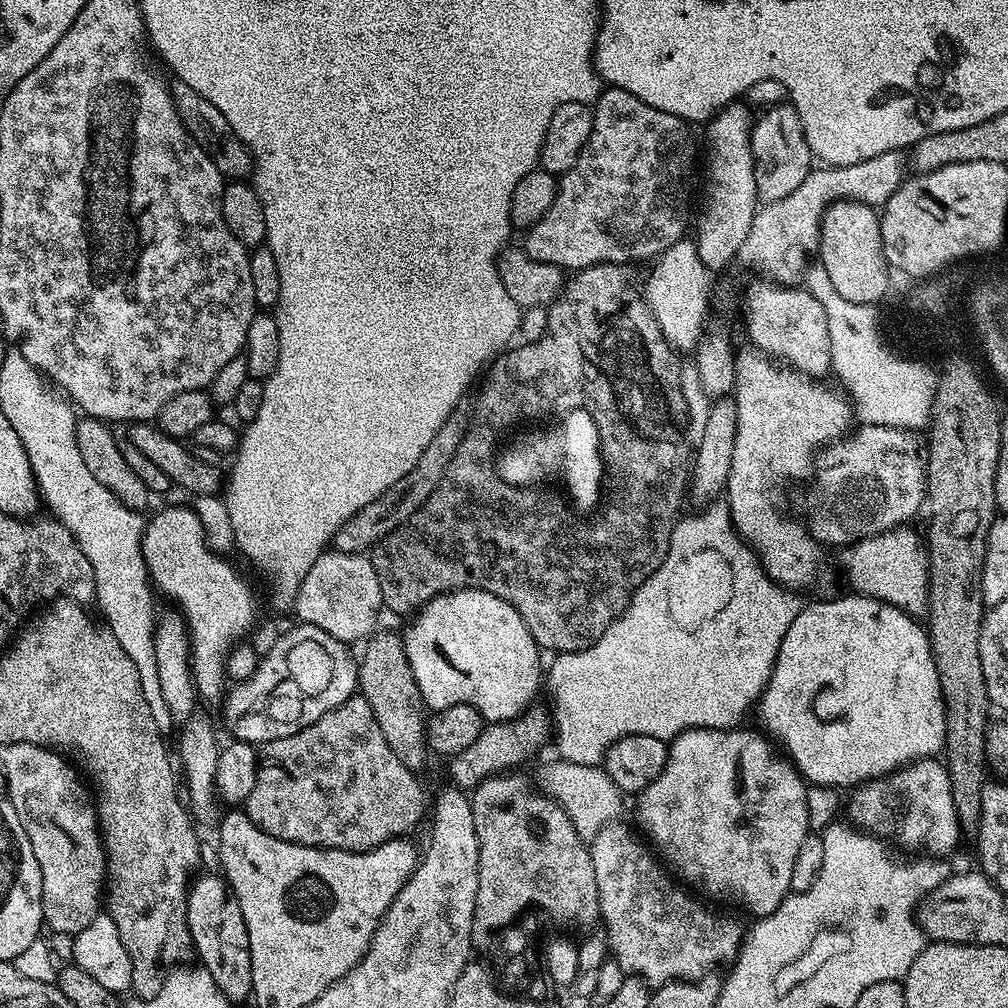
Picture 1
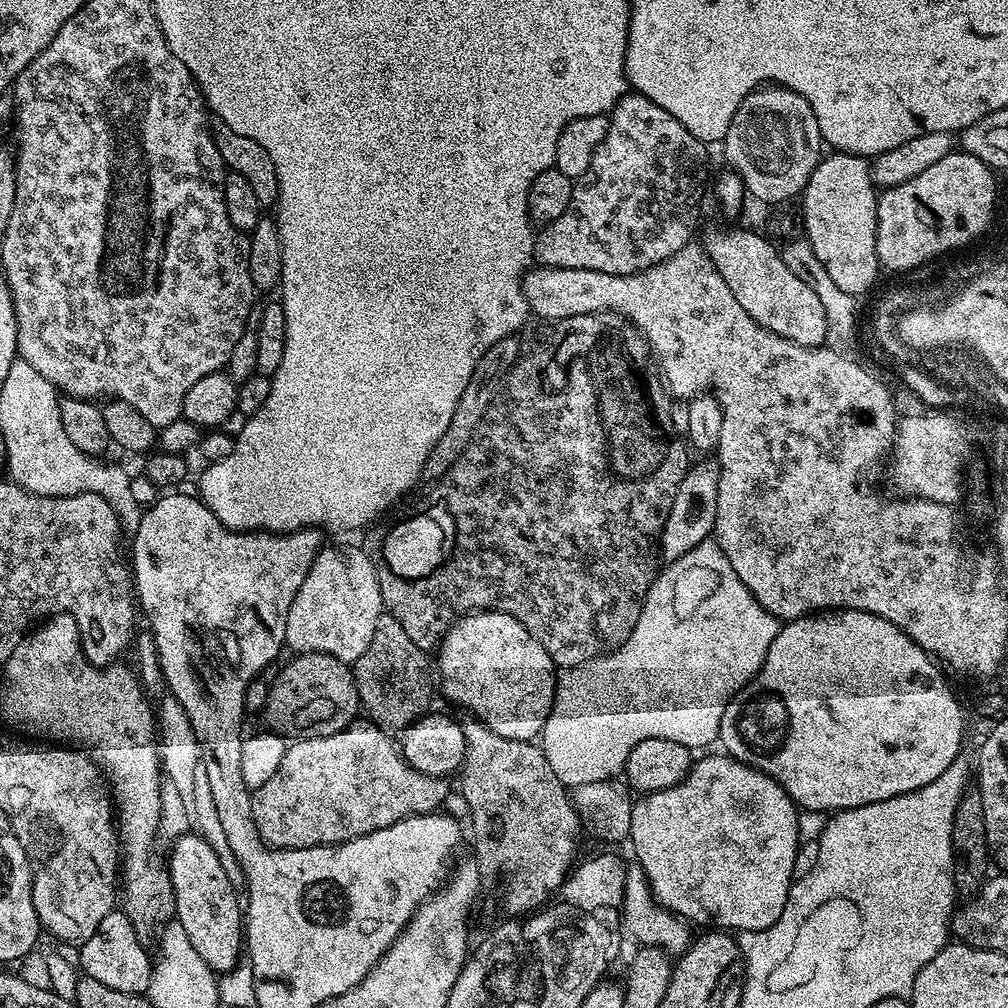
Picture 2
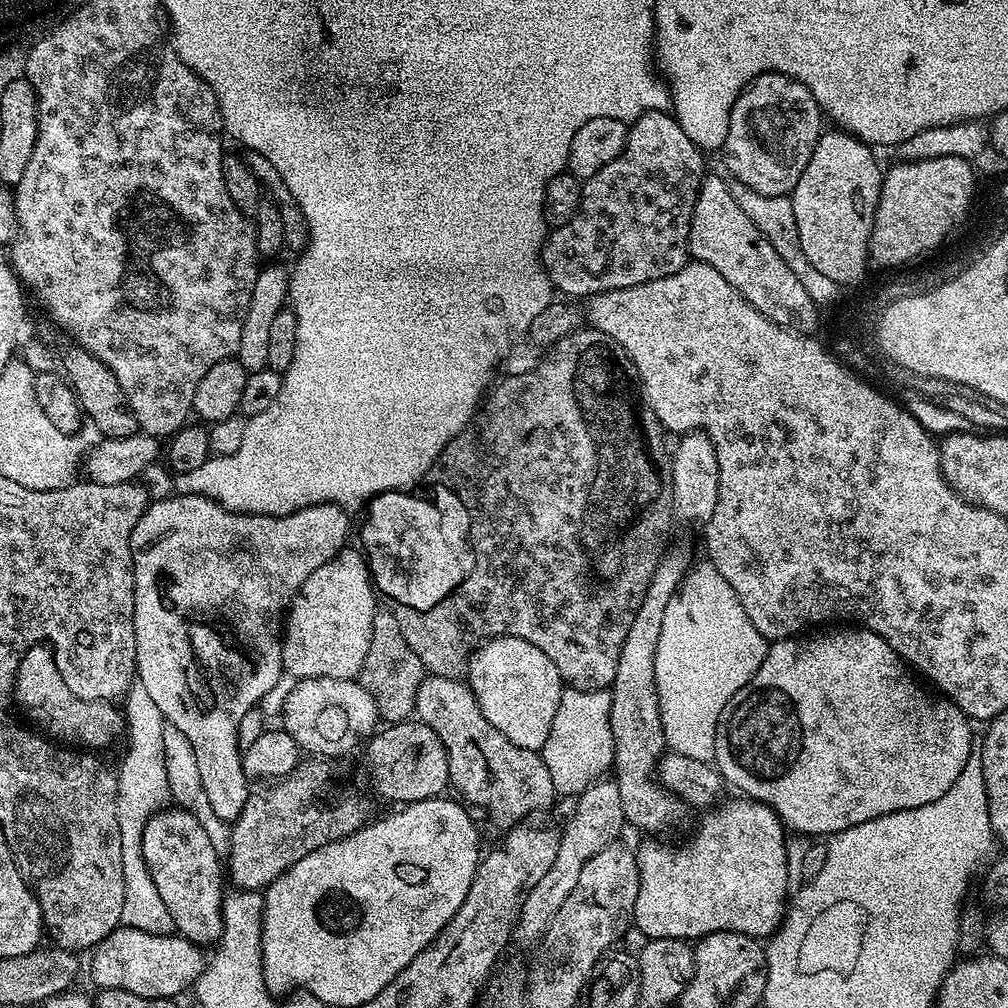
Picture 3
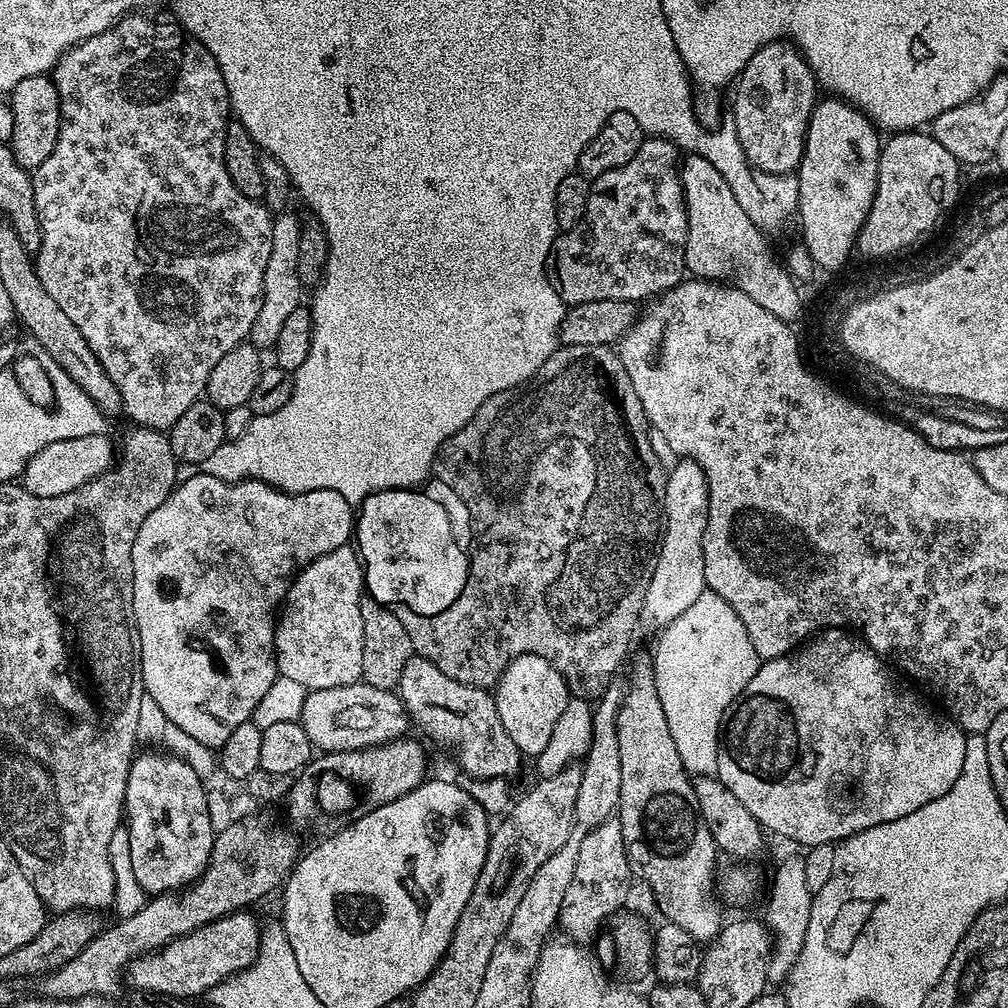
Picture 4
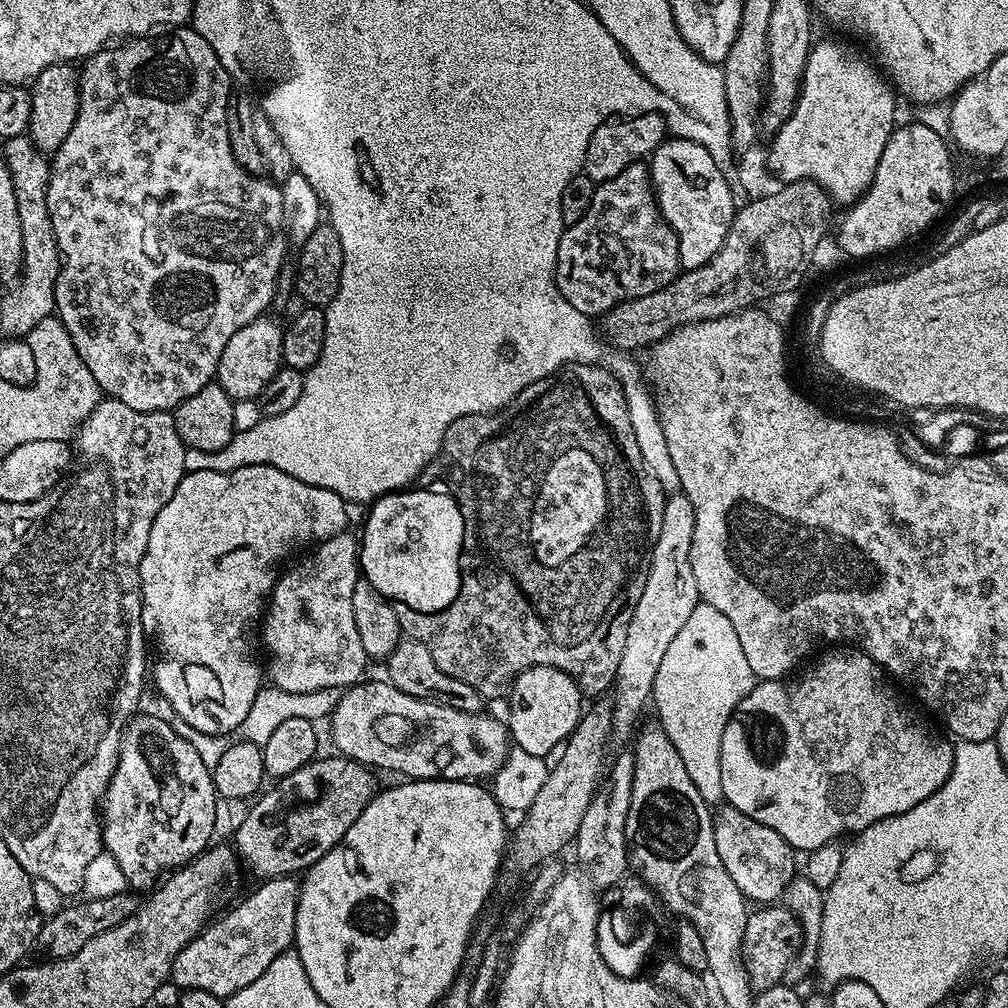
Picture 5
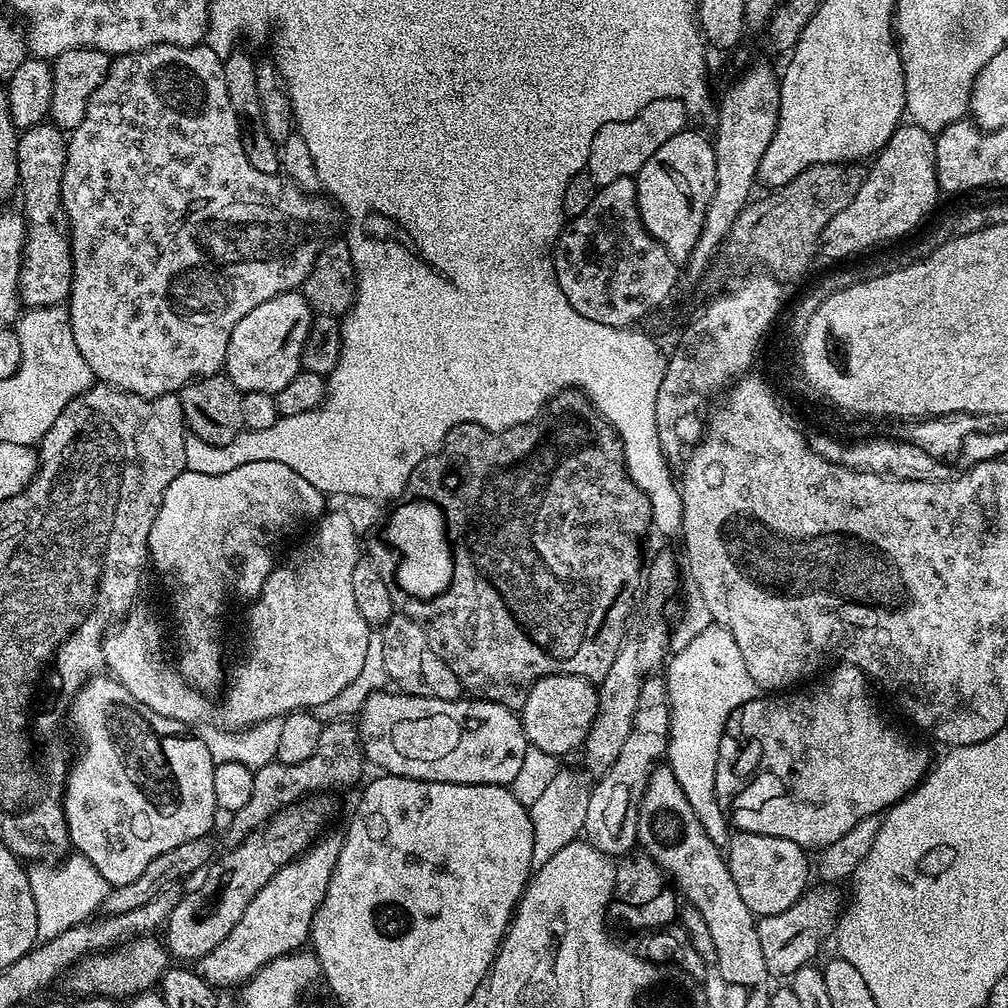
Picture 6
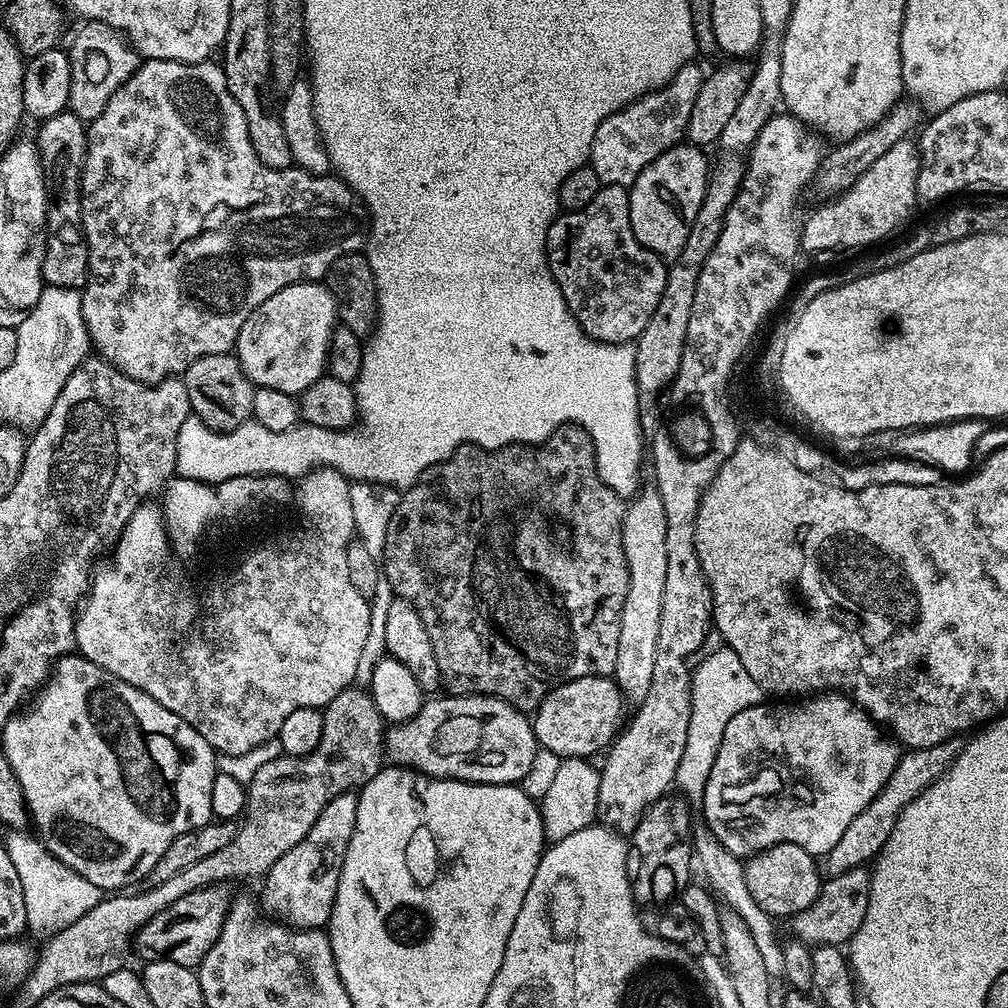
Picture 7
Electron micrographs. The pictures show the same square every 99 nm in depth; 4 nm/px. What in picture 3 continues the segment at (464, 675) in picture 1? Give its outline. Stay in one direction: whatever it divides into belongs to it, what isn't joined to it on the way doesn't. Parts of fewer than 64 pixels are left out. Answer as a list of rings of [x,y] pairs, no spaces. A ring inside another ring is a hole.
[[[494,636],[469,656],[466,683],[471,688],[486,722],[526,750],[540,752],[550,735],[550,722],[558,711],[562,681],[554,662],[530,642],[513,636]]]

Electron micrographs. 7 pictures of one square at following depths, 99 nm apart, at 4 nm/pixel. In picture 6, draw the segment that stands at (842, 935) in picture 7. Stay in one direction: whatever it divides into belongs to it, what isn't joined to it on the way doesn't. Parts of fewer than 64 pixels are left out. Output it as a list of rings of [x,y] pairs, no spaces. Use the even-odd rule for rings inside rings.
[[[817,883],[809,887],[790,906],[790,910],[782,910],[782,914],[770,914],[759,917],[756,921],[758,942],[762,942],[762,958],[766,958],[766,966],[773,977],[790,978],[803,964],[811,964],[817,958],[824,939],[831,937],[836,931],[836,921],[846,903],[846,896],[839,892],[835,883]]]

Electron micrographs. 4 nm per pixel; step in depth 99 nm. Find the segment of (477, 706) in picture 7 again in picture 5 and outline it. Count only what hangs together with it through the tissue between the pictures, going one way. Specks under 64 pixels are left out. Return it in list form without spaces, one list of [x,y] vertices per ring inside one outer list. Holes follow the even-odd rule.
[[[387,679],[372,680],[351,685],[343,693],[338,706],[332,711],[332,744],[337,753],[356,760],[373,769],[401,772],[401,777],[414,780],[466,780],[480,782],[492,778],[506,762],[510,749],[510,733],[503,719],[495,720],[480,712],[463,712],[437,704],[435,700],[422,700],[398,690]]]

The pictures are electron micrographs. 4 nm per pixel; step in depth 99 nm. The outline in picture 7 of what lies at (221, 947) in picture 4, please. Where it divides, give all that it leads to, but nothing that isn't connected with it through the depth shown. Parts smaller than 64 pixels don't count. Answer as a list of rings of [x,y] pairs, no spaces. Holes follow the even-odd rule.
[[[355,791],[343,792],[335,796],[326,806],[326,810],[322,810],[322,814],[318,814],[318,822],[314,822],[314,826],[310,826],[310,834],[306,834],[306,838],[302,838],[302,842],[298,842],[298,846],[294,846],[294,850],[286,850],[286,854],[282,854],[282,858],[278,858],[278,862],[274,862],[274,866],[270,866],[267,876],[263,877],[262,880],[262,884],[264,884],[264,904],[262,900],[262,908],[265,913],[287,922],[293,928],[323,929],[327,925],[330,914],[334,910],[334,898],[338,894],[338,878],[342,874],[342,862],[346,858],[346,846],[350,846],[350,838],[354,834],[354,818],[358,818],[356,797],[357,793]]]

